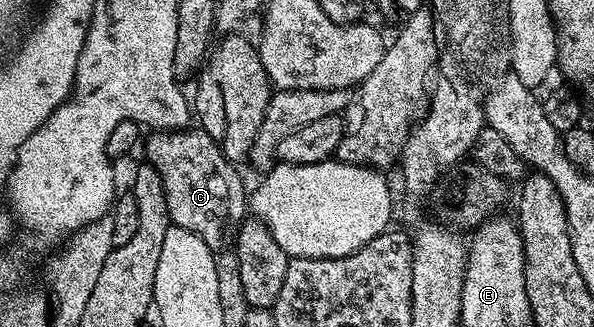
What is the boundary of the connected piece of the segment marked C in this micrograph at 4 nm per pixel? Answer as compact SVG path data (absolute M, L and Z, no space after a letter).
M199 127L149 132L143 142L143 149L143 160L152 165L162 179L169 222L178 227L186 227L186 231L194 231L194 235L201 237L211 249L219 250L223 246L220 244L227 237L229 240L230 231L235 230L246 217L246 189L244 193L244 181L236 170L239 168L226 159L218 143L214 143L207 131Z

